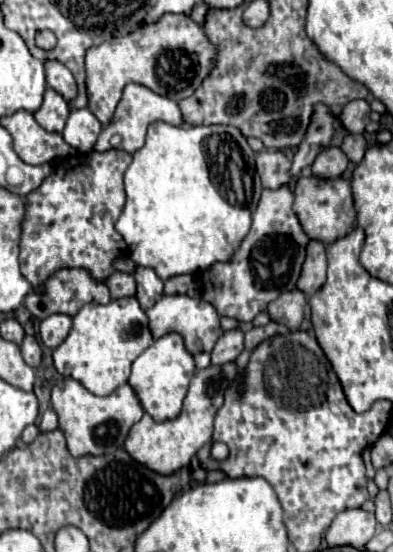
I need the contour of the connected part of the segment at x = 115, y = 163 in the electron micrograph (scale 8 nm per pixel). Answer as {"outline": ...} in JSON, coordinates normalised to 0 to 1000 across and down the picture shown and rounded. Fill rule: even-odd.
{"outline":[[[310,272],[178,283],[66,355],[51,486],[92,525],[107,525],[112,504],[163,482],[219,486],[260,511],[290,493],[290,471],[321,453],[321,438],[290,406],[321,362],[310,322],[326,293],[336,293],[336,283]]]}

